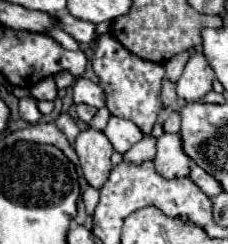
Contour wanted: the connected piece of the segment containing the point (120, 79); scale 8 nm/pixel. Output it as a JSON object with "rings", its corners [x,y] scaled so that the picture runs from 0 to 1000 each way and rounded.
{"rings":[[[478,135],[434,143],[417,168],[417,209],[408,209],[408,291],[434,316],[434,348],[461,373],[461,430],[487,471],[539,480],[583,496],[627,545],[654,545],[689,496],[706,422],[697,422],[697,373],[706,373],[706,332],[724,316],[724,283],[697,258],[627,250],[618,234],[592,234],[522,168],[504,168]]]}

